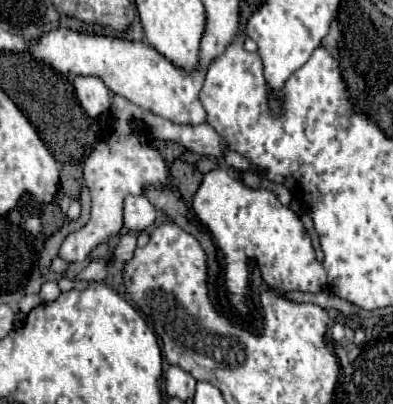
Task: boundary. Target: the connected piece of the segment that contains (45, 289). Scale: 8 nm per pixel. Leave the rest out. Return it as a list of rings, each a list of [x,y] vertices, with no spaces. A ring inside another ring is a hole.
[[[45,282],[45,284],[41,286],[39,298],[41,298],[43,302],[53,302],[53,300],[55,300],[59,294],[61,294],[61,290],[59,290],[57,282]]]

